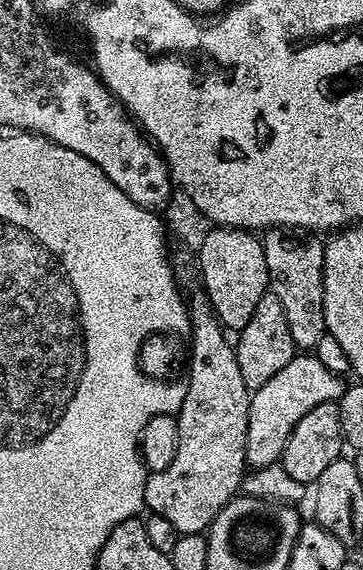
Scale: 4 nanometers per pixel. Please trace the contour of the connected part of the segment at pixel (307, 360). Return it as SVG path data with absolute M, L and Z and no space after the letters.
M296 355L289 359L289 363L285 363L285 367L281 367L281 371L277 371L277 375L265 383L265 387L251 393L249 423L245 435L247 465L257 470L276 464L282 458L293 427L297 427L297 423L301 423L303 416L313 411L313 407L330 401L338 402L344 388L344 378L329 371L329 367L325 367L325 363L321 363L315 356Z

